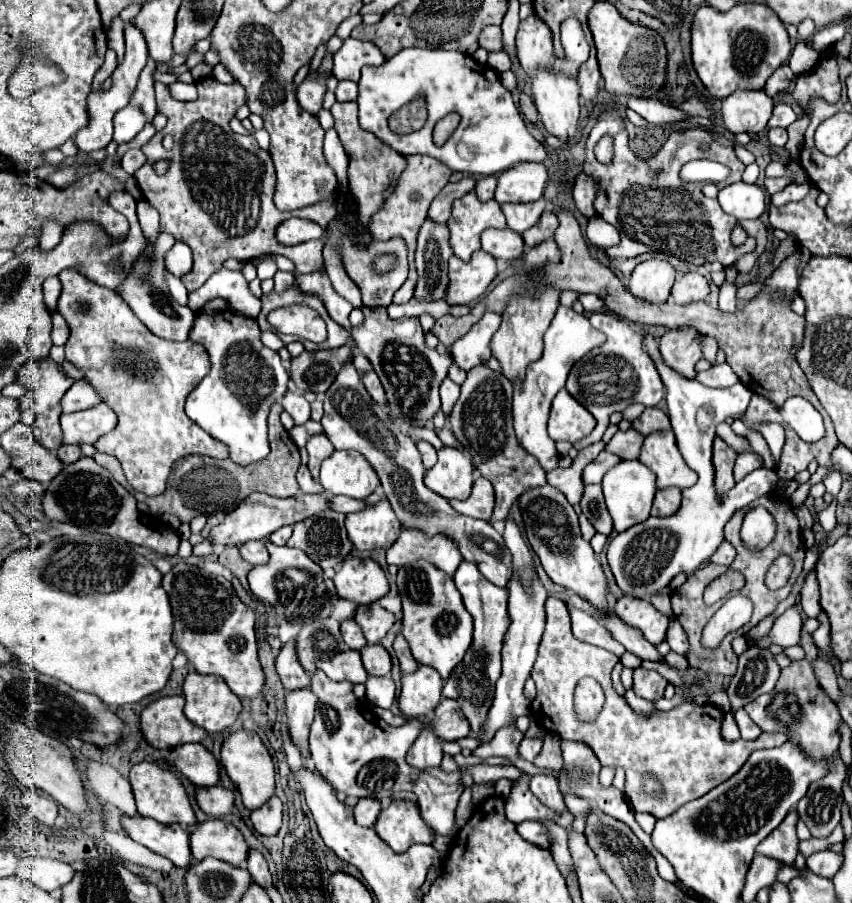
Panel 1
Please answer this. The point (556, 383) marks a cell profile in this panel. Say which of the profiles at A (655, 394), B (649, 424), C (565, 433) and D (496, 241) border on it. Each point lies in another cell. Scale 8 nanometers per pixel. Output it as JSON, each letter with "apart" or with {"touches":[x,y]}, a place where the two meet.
{"A":{"touches":[590,350]},"B":"apart","C":{"touches":[548,416]},"D":"apart"}

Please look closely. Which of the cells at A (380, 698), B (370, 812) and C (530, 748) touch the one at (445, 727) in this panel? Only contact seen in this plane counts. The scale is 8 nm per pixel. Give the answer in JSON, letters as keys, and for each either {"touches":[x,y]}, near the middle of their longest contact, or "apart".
{"A":"apart","B":"apart","C":"apart"}

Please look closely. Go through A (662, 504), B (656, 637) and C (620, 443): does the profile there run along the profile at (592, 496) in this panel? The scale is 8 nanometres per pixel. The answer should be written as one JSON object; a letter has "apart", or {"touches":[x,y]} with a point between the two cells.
{"A":"apart","B":"apart","C":"apart"}

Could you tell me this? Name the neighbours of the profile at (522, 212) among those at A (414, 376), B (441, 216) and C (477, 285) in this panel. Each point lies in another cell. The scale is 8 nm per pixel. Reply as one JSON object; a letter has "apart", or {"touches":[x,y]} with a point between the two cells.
{"A":"apart","B":"apart","C":"apart"}

